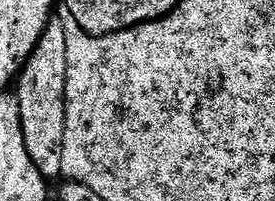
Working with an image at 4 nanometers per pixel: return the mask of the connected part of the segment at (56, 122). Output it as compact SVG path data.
M52 20L39 38L33 52L17 75L21 110L21 126L24 129L25 147L33 164L48 180L61 175L62 148L65 139L65 108L67 97L67 69L69 68L69 44L65 44L65 28L62 21Z

